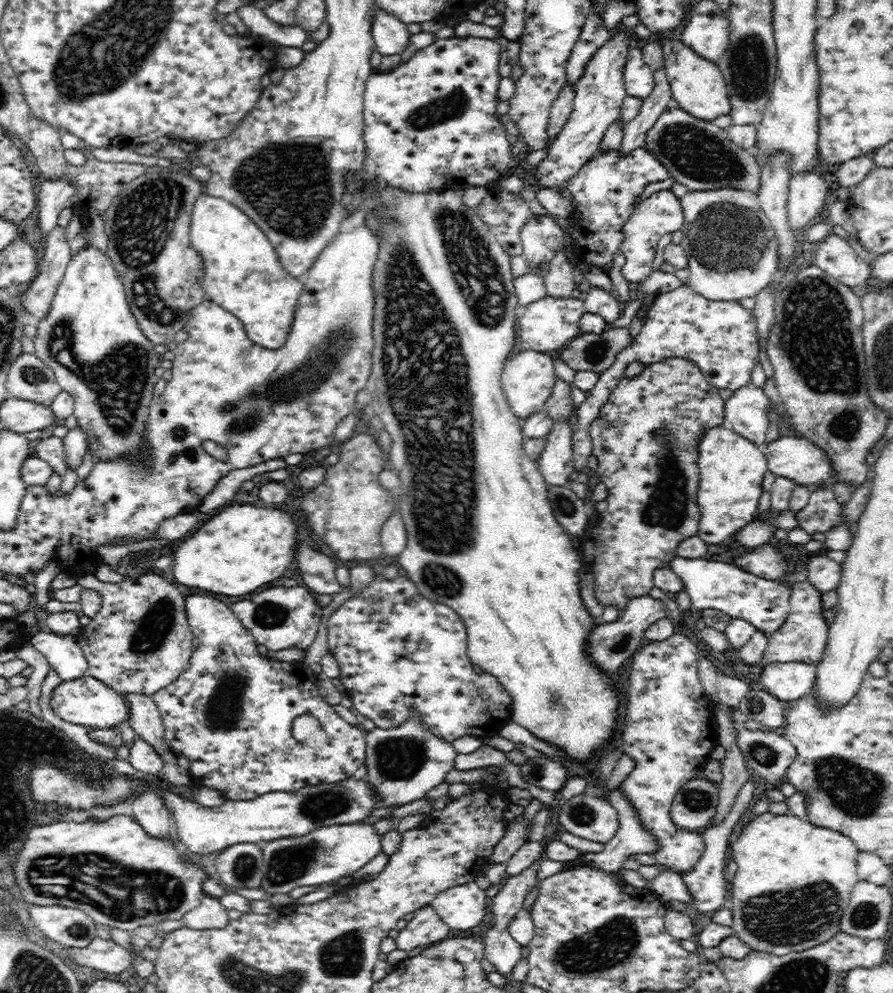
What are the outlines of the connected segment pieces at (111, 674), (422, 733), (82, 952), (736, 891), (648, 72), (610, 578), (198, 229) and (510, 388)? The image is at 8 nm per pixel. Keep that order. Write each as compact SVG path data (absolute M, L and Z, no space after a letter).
M146 573L136 580L128 578L118 584L100 582L94 574L86 574L77 579L77 583L80 587L97 591L102 596L102 608L87 626L82 626L75 638L86 658L88 675L122 695L138 693L151 696L172 684L188 668L194 651L194 641L186 615L186 593L171 584L166 574Z
M418 716L396 728L384 730L374 728L365 734L365 764L368 783L376 791L381 806L396 808L425 794L442 784L446 774L455 768L456 749L448 742L429 732Z
M94 938L84 948L63 949L64 956L69 956L80 966L88 966L106 974L120 974L131 965L131 954L113 940Z
M766 811L760 816L754 817L746 825L743 826L743 831L738 836L738 840L730 844L730 855L734 862L738 865L738 870L731 876L731 898L728 898L732 904L733 922L731 927L735 930L735 935L745 942L752 951L767 952L775 955L782 955L784 953L795 953L808 950L813 946L822 944L830 940L838 931L840 931L840 920L843 910L848 906L852 889L859 881L856 876L856 862L859 850L852 842L852 839L845 834L830 830L822 826L814 826L812 822L798 818L790 814L773 814Z
M629 48L623 70L623 81L630 96L643 99L652 92L655 84L654 71L643 59L641 48Z
M666 358L660 362L647 364L644 370L635 377L622 377L622 382L608 395L608 400L602 405L596 420L592 422L588 434L590 435L593 449L592 455L597 458L597 476L604 482L607 488L606 510L599 513L598 524L594 530L586 530L580 537L580 555L584 568L588 568L594 574L594 592L600 605L615 606L622 613L631 602L632 598L649 595L653 584L654 570L658 568L670 568L670 562L677 556L677 548L680 542L690 536L698 534L700 522L700 509L698 509L698 488L700 471L698 466L699 444L704 431L713 426L722 425L725 417L725 400L719 395L719 389L712 387L703 376L702 371L686 358Z
M203 194L194 204L190 240L206 262L202 287L208 300L238 317L252 342L270 351L284 346L304 289L302 280L284 269L263 230L225 198Z
M524 348L514 358L505 362L501 374L501 386L512 412L521 420L533 412L544 410L545 402L555 386L554 361L548 353Z

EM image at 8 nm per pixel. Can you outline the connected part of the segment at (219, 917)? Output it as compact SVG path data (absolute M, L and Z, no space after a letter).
M205 894L200 906L186 913L182 921L186 927L196 930L210 930L226 928L231 920L218 898Z

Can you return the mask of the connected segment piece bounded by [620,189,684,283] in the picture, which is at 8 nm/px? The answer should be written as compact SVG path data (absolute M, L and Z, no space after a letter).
M670 189L650 194L648 198L644 199L644 202L636 204L631 217L623 224L624 242L620 246L620 252L626 258L621 269L624 278L628 282L642 283L645 281L652 272L659 240L664 234L681 230L683 224L684 215L681 202Z

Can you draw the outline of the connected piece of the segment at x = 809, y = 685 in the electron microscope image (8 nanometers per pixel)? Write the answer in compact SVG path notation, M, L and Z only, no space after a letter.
M774 662L762 669L760 682L765 690L778 700L791 705L814 692L816 667L816 665L804 662Z

